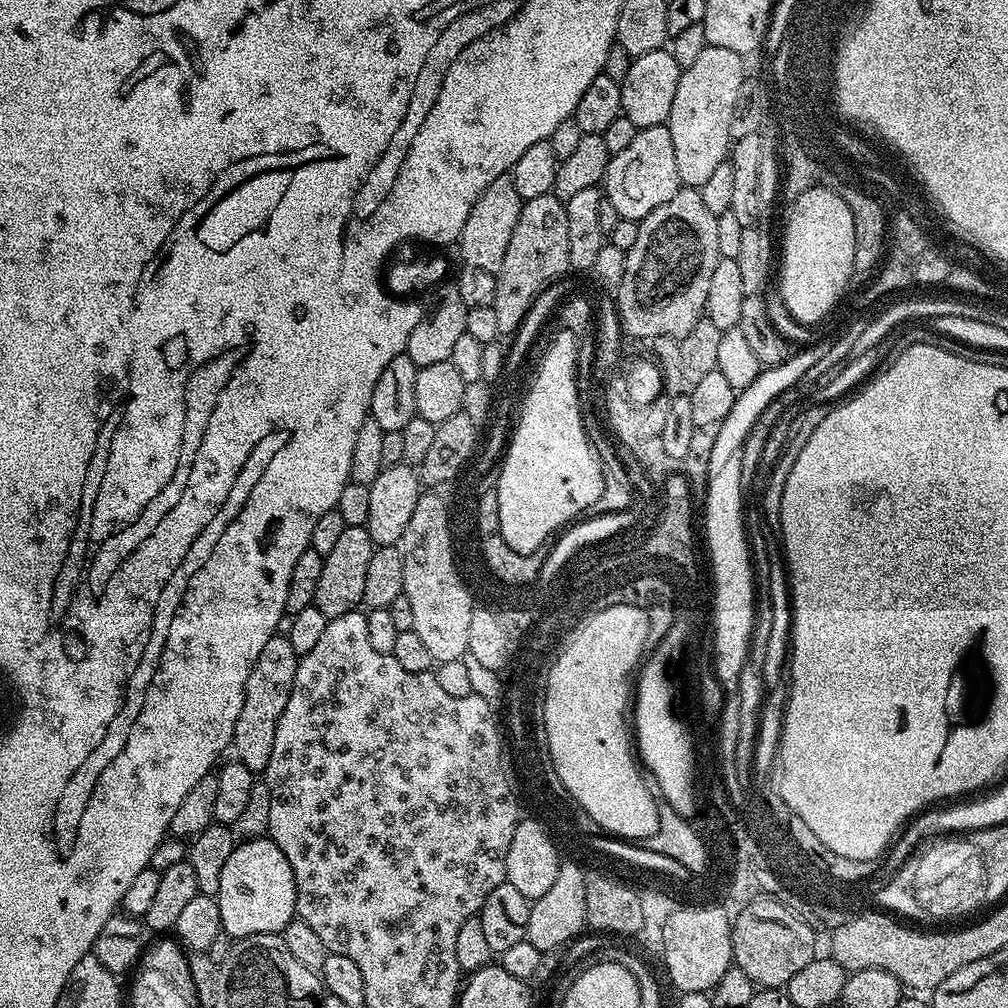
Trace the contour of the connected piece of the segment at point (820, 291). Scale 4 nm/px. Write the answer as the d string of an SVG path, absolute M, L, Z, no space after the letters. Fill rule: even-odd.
M823 186L807 189L793 199L790 206L788 225L784 228L784 265L780 268L778 295L783 298L790 313L815 318L820 310L838 303L848 283L853 283L854 214L850 214L850 206L846 206L839 192Z

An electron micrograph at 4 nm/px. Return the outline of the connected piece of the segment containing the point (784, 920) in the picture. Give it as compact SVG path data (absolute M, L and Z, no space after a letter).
M756 904L749 908L746 920L737 925L732 936L732 959L735 967L742 969L761 989L783 989L812 960L817 959L816 937L818 932L802 917L789 916L776 904Z

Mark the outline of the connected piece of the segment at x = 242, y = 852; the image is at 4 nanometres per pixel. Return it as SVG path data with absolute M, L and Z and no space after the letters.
M271 838L237 843L222 869L222 883L215 898L222 914L222 929L233 938L263 932L283 933L296 916L296 883L286 854L278 850Z

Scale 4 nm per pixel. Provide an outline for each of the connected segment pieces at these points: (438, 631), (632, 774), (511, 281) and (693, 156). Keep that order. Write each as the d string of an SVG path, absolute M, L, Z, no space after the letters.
M414 520L404 531L403 539L407 543L404 596L410 598L410 606L414 609L412 631L422 638L433 661L450 662L461 659L468 651L465 641L468 634L469 599L456 579L449 556L448 539L453 533L453 527L440 526L444 530L442 536L428 536L422 532L426 526L430 528L432 524L420 524L420 520Z
M619 607L601 611L589 625L585 625L579 636L570 641L568 652L563 652L559 661L554 662L554 670L545 684L546 738L552 765L558 778L562 778L562 786L570 790L575 802L595 824L613 837L628 842L644 842L647 836L655 837L658 830L657 797L649 781L640 777L641 769L630 739L630 724L624 721L624 711L630 708L628 672L637 671L641 659L640 644L644 644L644 616L641 612Z
M551 192L542 194L542 198L530 198L524 201L522 210L518 214L518 222L514 226L514 234L510 234L510 246L506 246L506 258L502 258L502 270L496 275L498 290L494 294L492 309L498 318L501 337L512 338L526 318L532 303L557 280L567 277L569 272L570 241L564 201L553 196Z
M707 46L689 69L681 71L674 103L667 122L674 141L674 159L678 161L678 178L686 188L700 189L719 164L730 156L733 141L730 134L730 113L722 112L722 49Z

